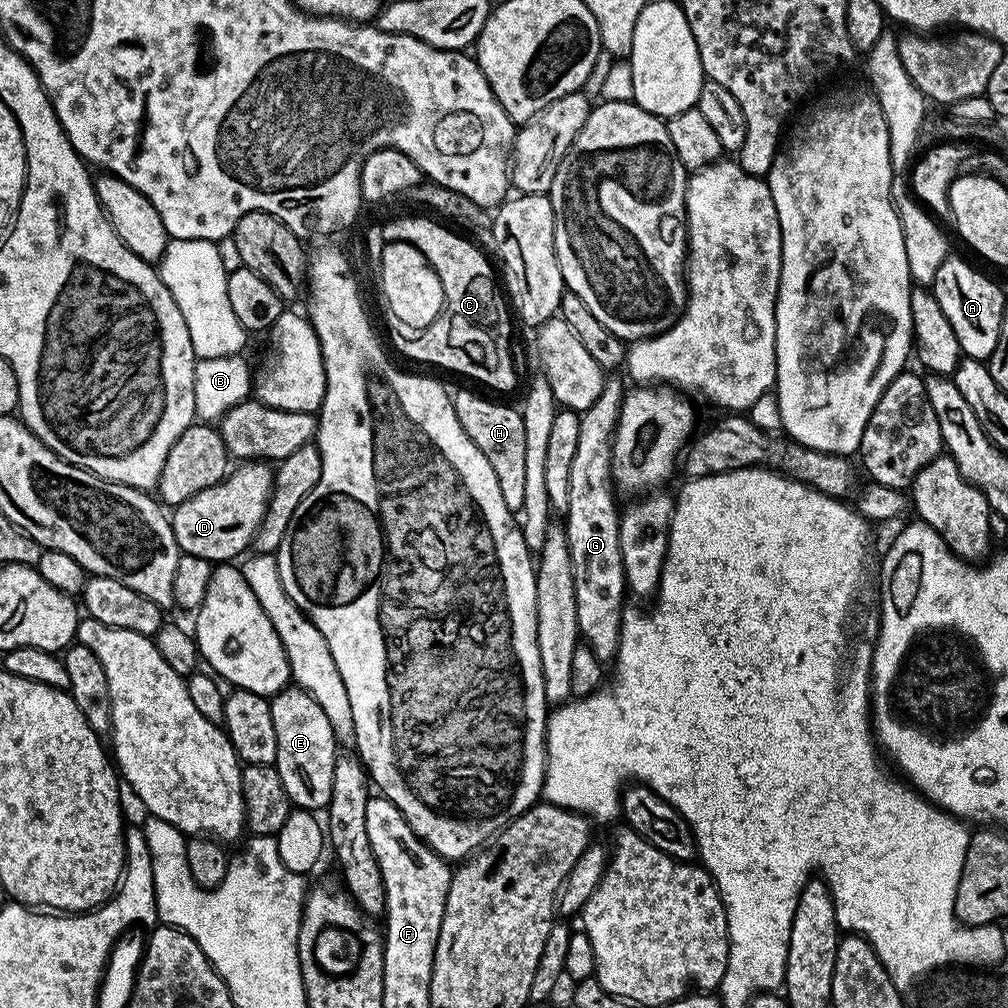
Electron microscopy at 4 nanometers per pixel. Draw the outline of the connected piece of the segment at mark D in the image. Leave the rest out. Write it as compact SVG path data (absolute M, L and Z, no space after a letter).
M244 462L239 467L237 472L229 471L226 478L219 480L213 488L202 490L194 494L194 498L186 498L186 502L175 505L171 509L170 519L174 538L183 555L206 558L213 562L232 562L237 559L235 556L243 557L249 551L247 548L250 548L255 541L256 531L268 509L268 500L272 497L274 472L264 462Z

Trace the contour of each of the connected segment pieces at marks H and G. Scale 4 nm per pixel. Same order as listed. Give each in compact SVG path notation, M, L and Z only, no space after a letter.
M460 388L452 396L452 405L458 414L458 422L462 430L486 454L486 462L490 462L490 470L494 470L494 478L498 478L498 490L502 490L502 502L506 502L513 514L520 514L525 501L526 483L526 433L523 426L521 409L508 404L499 404L496 400L487 400L468 388Z
M612 374L600 385L600 393L585 412L579 413L578 444L569 472L569 506L563 517L574 578L574 602L578 602L581 641L602 662L616 659L620 627L626 611L626 581L620 545L621 509L616 509L612 477L612 438L620 420L620 405L626 395L625 381Z

